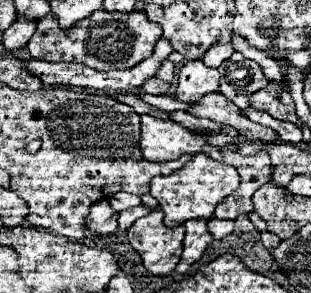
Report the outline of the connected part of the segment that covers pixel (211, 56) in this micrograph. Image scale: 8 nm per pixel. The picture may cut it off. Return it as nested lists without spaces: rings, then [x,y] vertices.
[[[216,44],[216,46],[212,46],[212,48],[204,54],[202,62],[204,62],[206,66],[210,66],[210,68],[218,68],[218,66],[220,66],[224,60],[228,60],[232,54],[234,54],[232,44]]]

